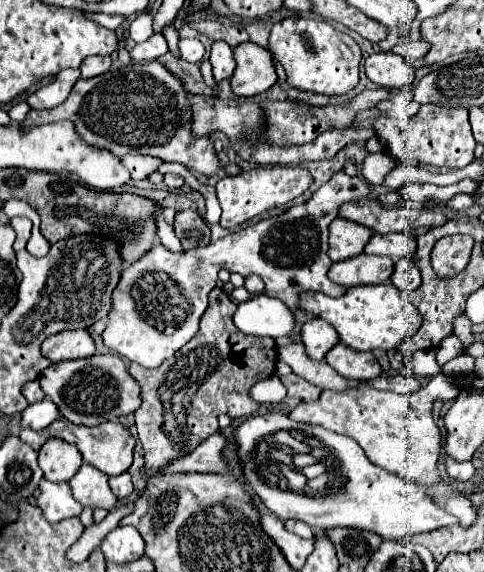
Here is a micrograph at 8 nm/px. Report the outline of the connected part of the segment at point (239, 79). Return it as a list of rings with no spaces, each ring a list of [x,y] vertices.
[[[241,43],[235,51],[237,69],[231,77],[231,89],[235,95],[253,97],[277,83],[271,53],[255,43]]]

